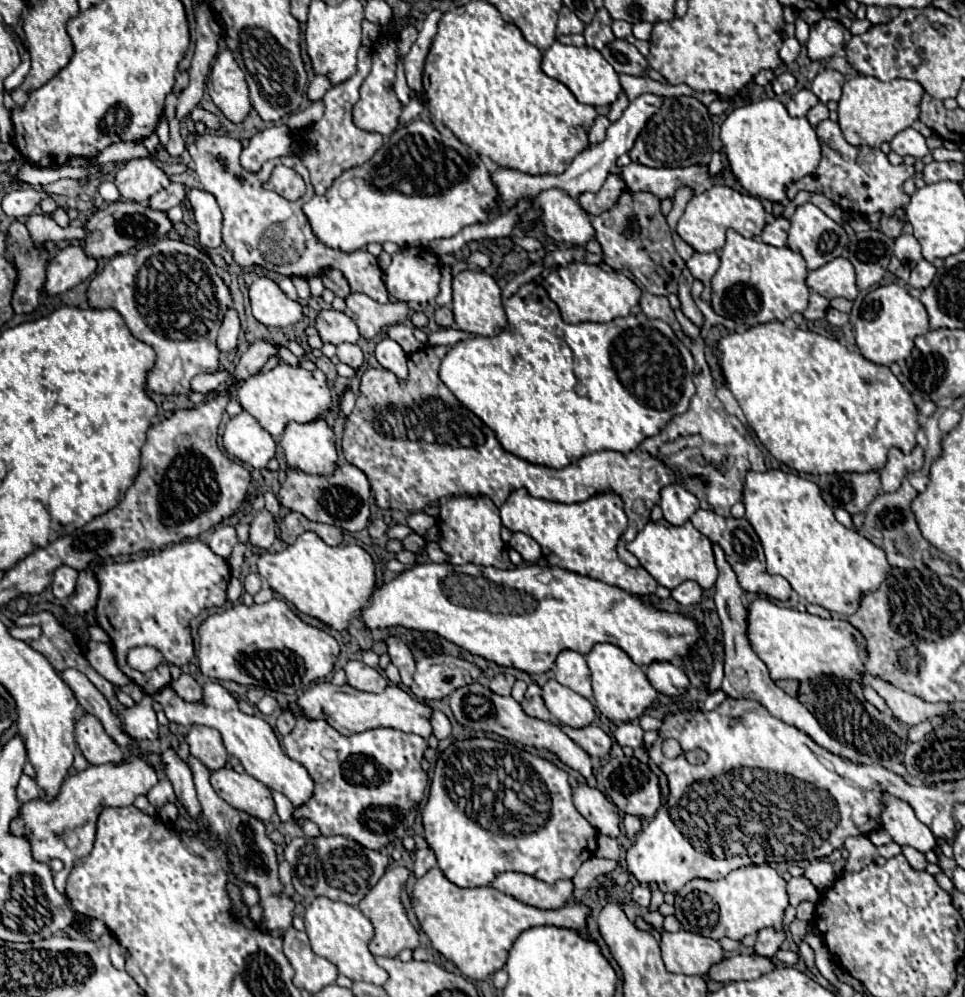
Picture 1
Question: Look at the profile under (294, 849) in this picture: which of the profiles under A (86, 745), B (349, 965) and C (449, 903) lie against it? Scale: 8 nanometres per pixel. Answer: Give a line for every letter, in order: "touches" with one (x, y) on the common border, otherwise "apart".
A: apart
B: touches (333, 901)
C: apart

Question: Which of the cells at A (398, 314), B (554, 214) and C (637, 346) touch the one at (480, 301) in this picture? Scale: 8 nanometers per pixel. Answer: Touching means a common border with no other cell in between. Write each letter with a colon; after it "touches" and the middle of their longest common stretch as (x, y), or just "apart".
A: apart
B: apart
C: touches (504, 326)

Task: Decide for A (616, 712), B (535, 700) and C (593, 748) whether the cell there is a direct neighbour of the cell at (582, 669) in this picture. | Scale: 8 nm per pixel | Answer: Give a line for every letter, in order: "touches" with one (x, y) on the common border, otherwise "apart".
A: touches (590, 677)
B: apart
C: apart

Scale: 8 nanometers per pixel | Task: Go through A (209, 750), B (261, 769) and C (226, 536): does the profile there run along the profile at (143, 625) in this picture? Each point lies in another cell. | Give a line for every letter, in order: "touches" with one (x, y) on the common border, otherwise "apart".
A: apart
B: touches (160, 690)
C: touches (216, 554)

